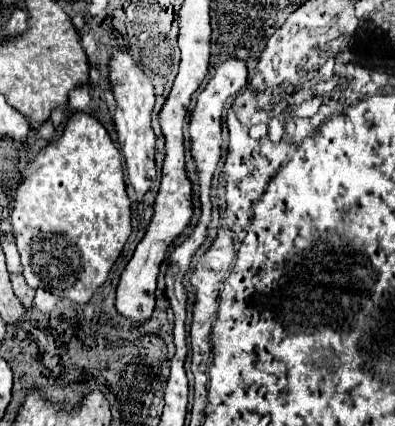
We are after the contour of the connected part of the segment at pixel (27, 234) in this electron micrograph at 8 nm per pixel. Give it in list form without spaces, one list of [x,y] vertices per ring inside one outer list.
[[[75,113],[67,121],[61,139],[49,143],[31,161],[23,173],[23,183],[17,189],[11,223],[25,267],[23,277],[29,287],[49,287],[53,295],[83,305],[93,297],[97,287],[107,281],[113,263],[131,235],[131,201],[125,191],[121,153],[95,117],[89,113]]]

